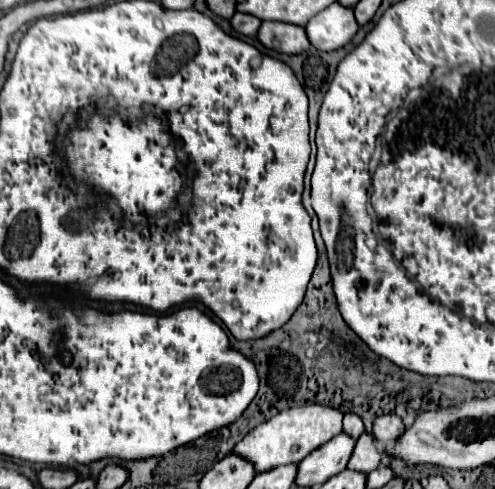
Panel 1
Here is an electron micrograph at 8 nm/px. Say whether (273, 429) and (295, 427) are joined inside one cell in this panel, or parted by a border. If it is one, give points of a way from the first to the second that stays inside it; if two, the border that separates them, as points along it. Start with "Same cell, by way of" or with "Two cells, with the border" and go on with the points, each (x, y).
Same cell, by way of (283, 432)

